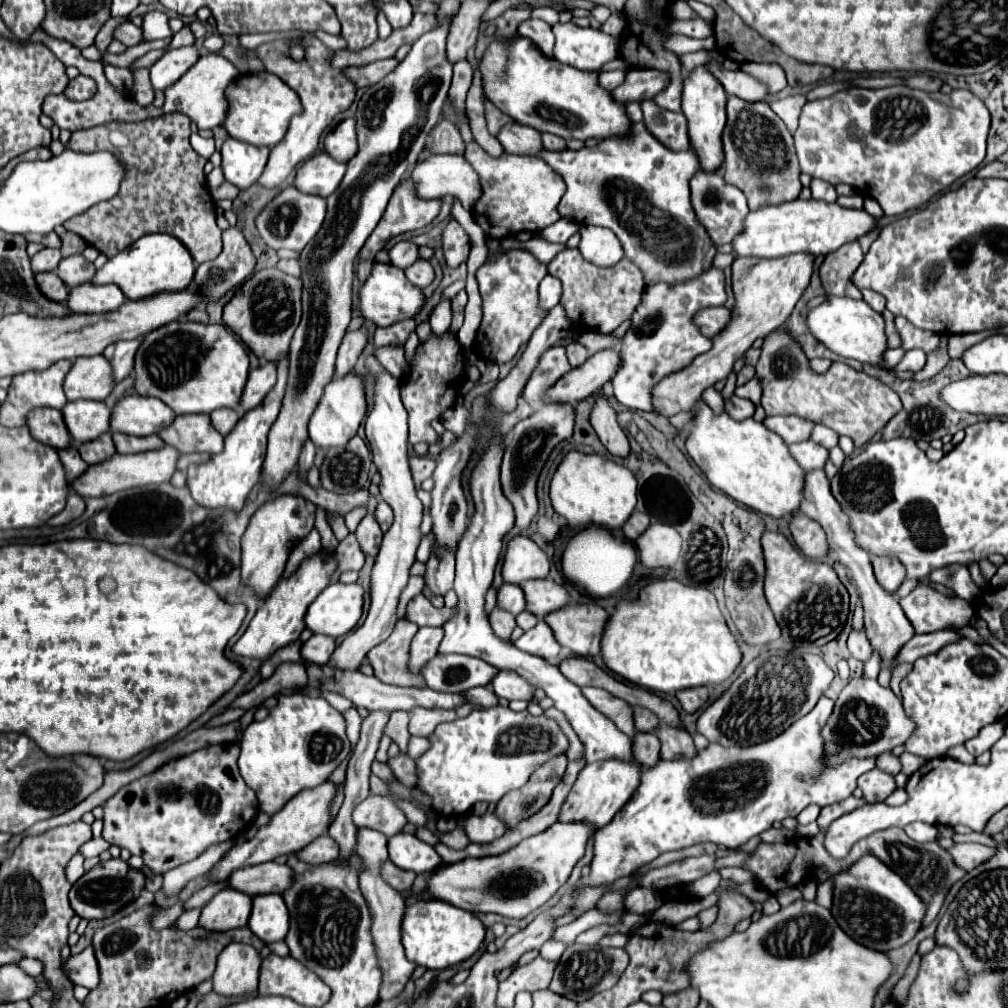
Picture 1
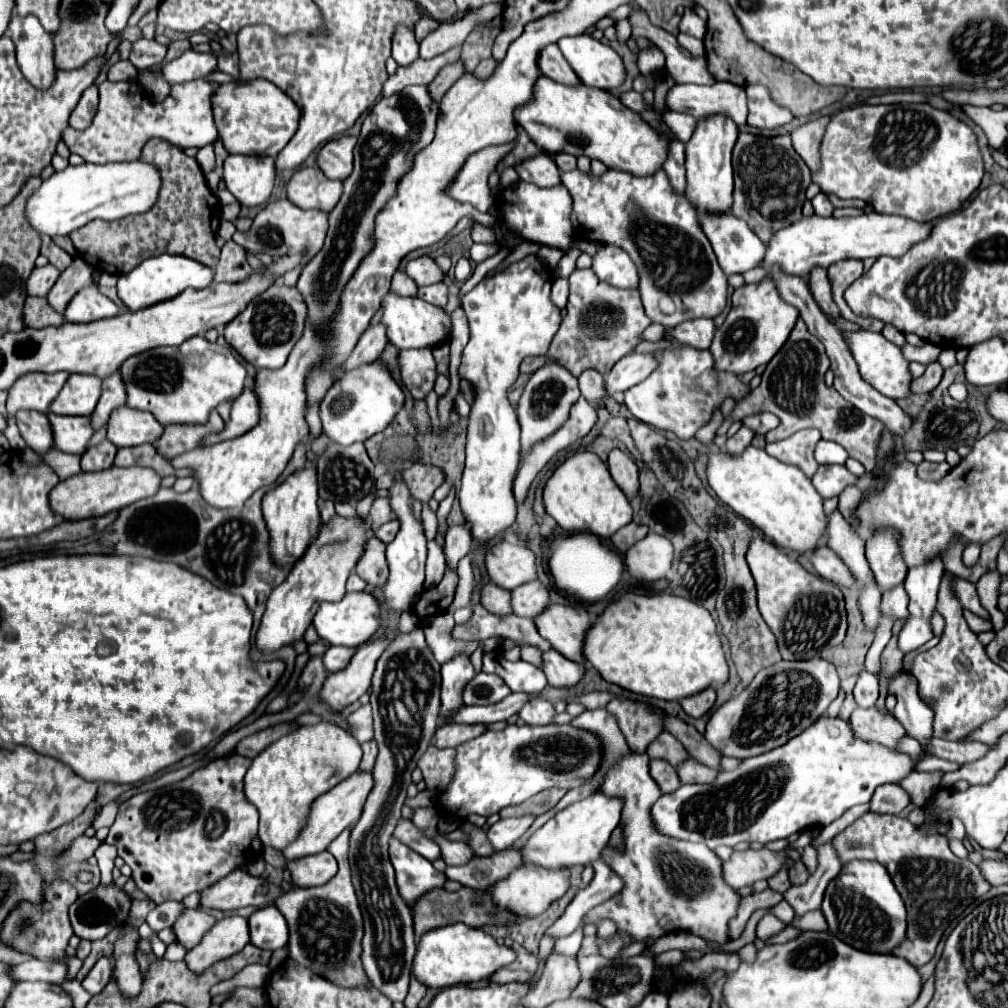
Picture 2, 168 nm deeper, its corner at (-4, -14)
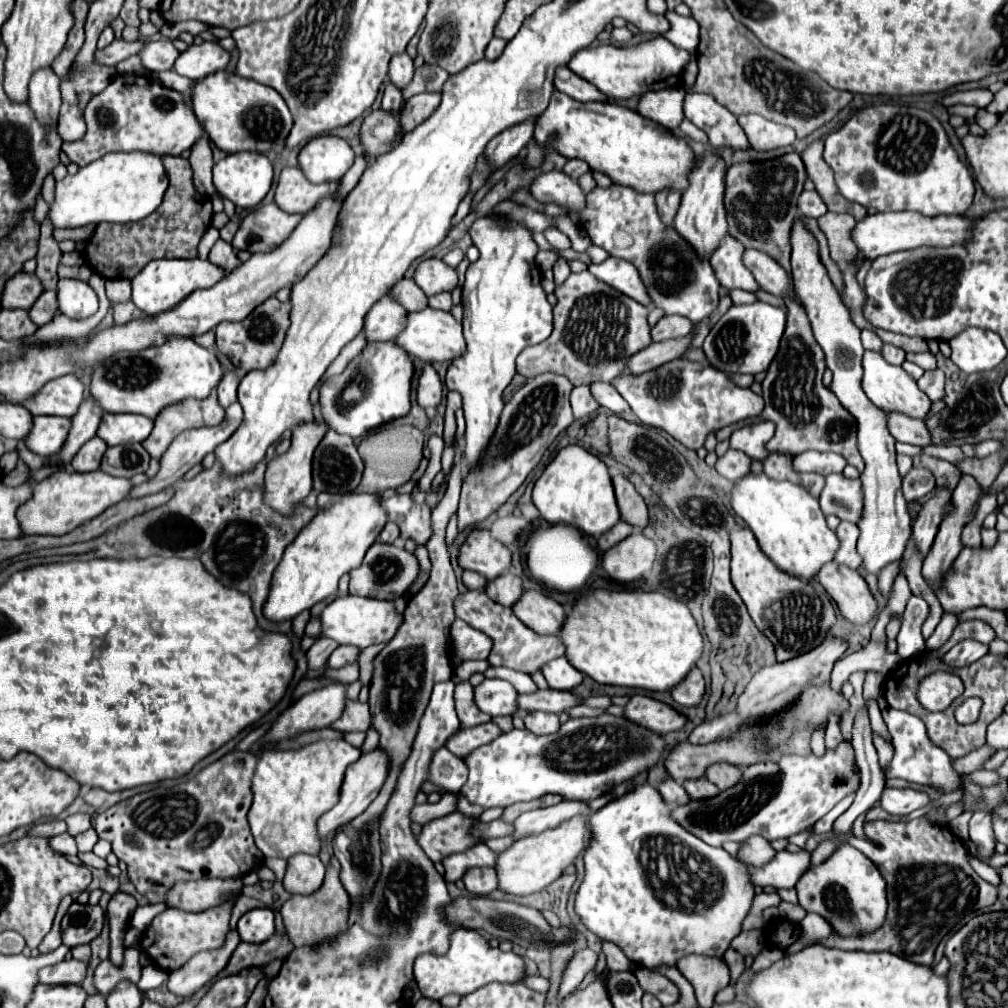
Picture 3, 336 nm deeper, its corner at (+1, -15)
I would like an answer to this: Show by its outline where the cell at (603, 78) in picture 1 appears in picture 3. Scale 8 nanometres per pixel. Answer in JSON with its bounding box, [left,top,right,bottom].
[638,88,686,130]

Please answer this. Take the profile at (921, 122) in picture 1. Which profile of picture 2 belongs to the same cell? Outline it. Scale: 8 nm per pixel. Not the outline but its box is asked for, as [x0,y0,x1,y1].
[811,103,985,223]

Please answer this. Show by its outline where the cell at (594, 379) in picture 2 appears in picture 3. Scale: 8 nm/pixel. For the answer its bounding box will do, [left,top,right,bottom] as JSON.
[592,382,628,414]

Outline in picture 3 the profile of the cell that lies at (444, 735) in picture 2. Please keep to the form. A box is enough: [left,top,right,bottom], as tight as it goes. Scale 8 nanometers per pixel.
[446,722,502,758]

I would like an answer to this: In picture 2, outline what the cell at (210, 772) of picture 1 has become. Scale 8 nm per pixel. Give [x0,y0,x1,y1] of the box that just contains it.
[105,753,261,901]

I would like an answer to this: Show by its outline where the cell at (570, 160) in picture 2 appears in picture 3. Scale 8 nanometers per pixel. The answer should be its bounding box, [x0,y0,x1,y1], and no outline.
[564,160,590,180]

